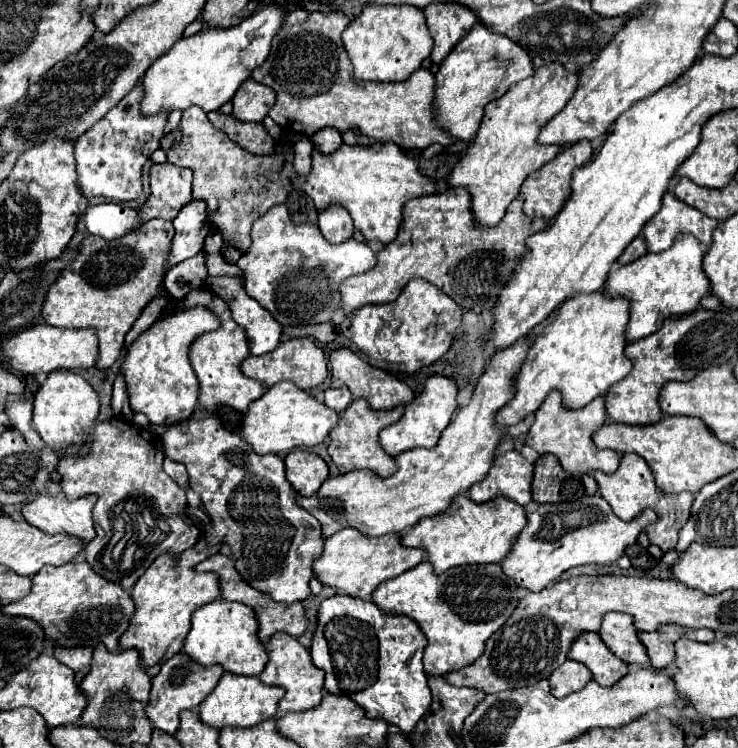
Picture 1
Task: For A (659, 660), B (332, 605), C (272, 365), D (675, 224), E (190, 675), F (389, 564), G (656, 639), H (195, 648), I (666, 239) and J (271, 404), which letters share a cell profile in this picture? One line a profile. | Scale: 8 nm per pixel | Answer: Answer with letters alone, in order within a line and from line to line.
A G
B
C
D I
E
F
H
J

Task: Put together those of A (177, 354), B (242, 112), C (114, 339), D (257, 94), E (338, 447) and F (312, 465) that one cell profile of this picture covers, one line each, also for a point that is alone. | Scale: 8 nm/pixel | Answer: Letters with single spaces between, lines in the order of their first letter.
A
B D
C
E
F

